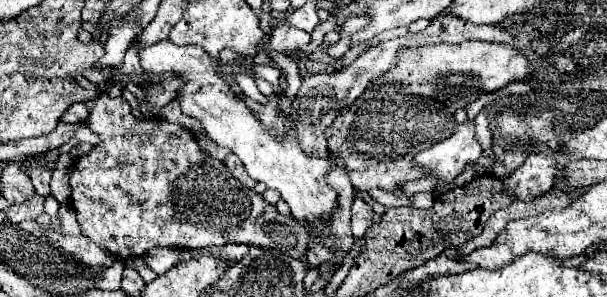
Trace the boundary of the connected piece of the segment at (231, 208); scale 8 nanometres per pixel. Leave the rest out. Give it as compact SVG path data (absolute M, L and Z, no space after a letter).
M100 92L94 100L88 100L86 108L90 110L88 128L102 138L102 146L92 148L90 154L74 162L70 188L78 224L82 226L82 232L100 248L122 260L142 256L156 246L216 248L226 242L270 248L292 258L302 258L306 254L308 234L304 226L294 218L278 214L278 210L266 204L260 194L254 194L242 182L232 178L220 160L214 160L200 150L194 134L186 128L160 118L138 120L130 114L130 106L122 96L110 98L106 92Z

